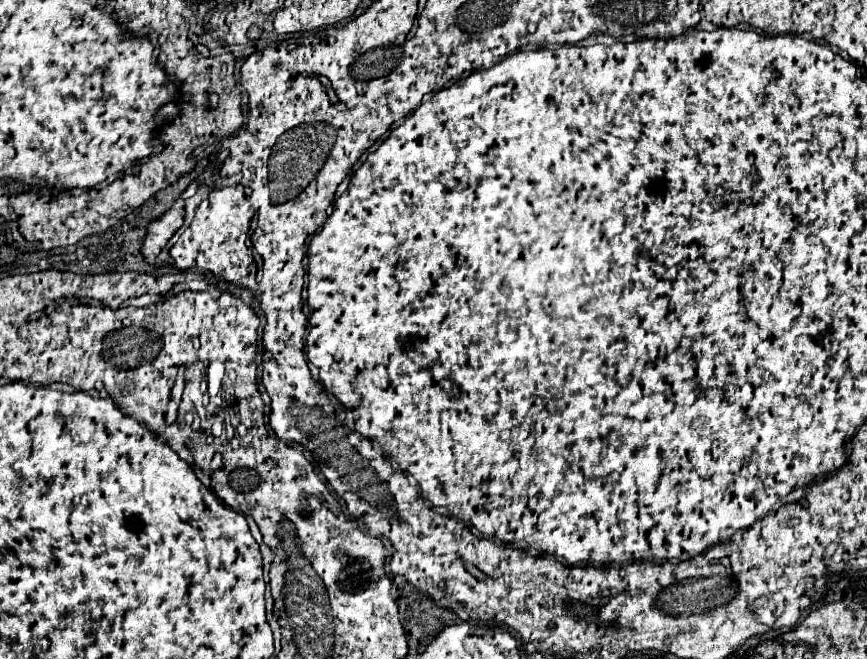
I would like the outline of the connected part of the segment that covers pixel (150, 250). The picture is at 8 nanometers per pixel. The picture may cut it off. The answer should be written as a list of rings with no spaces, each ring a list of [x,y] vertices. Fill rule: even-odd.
[[[189,185],[176,200],[170,211],[166,211],[158,221],[152,221],[148,227],[148,235],[142,243],[142,255],[146,257],[148,263],[154,263],[156,255],[166,247],[166,243],[170,241],[170,237],[182,227],[184,223],[184,207],[186,207],[185,199],[192,197],[199,185]]]

